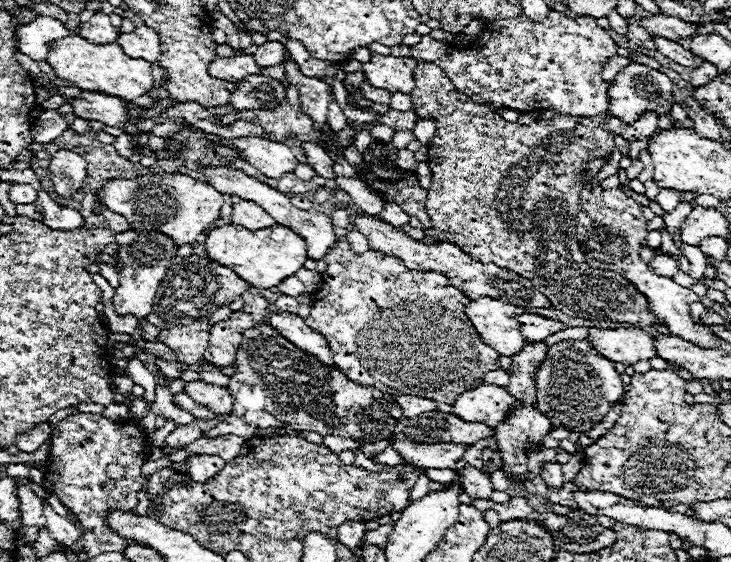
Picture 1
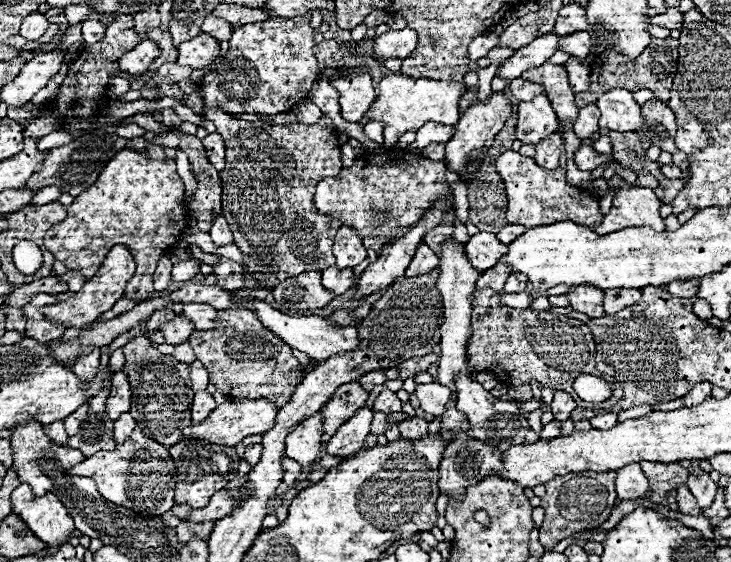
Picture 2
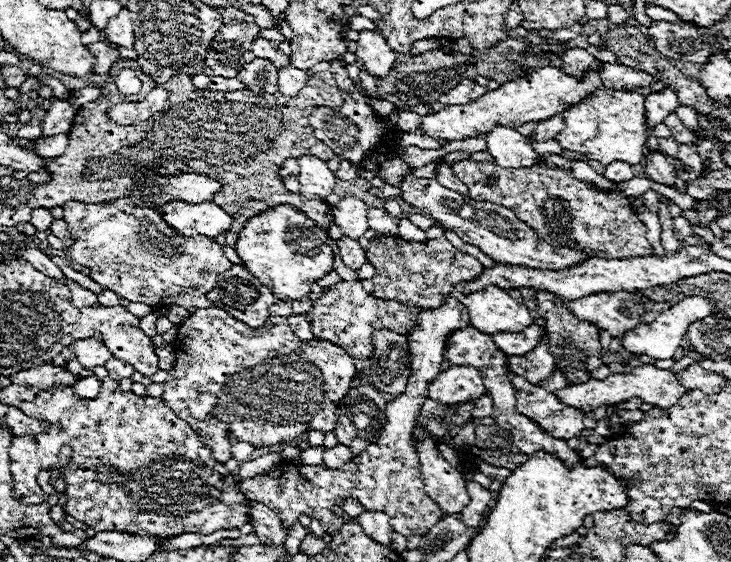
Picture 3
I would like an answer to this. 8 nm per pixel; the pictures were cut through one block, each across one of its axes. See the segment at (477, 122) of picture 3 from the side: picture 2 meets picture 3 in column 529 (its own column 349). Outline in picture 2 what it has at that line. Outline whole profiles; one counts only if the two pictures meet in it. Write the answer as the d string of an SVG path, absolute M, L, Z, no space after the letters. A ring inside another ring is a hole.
M350 74L344 78L332 78L330 84L340 92L342 118L346 122L358 122L376 100L376 88L370 74Z

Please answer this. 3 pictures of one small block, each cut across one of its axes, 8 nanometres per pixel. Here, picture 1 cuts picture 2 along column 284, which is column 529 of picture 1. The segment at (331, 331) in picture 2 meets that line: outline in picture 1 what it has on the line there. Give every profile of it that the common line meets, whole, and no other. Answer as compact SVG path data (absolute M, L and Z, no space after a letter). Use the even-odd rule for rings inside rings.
M522 314L518 322L520 322L520 332L526 338L526 342L542 342L550 334L556 334L566 328L562 322L542 318L538 314Z

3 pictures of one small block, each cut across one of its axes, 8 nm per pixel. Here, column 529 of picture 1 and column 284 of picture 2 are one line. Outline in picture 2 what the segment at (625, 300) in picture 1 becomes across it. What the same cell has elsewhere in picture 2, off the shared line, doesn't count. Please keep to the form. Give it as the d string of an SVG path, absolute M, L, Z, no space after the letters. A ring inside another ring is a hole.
M202 108L202 116L216 124L218 134L226 144L226 168L220 172L222 178L222 214L234 232L234 244L242 250L248 270L256 282L268 282L272 288L286 278L294 278L304 270L326 270L334 266L332 242L340 222L336 218L318 214L312 204L316 182L320 178L340 174L340 142L328 116L322 116L316 124L264 124L236 120L222 110Z

